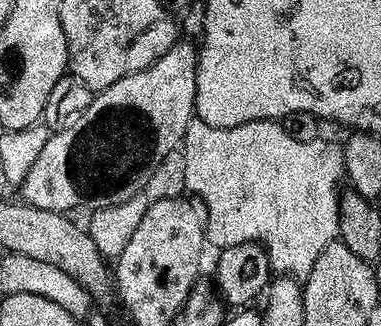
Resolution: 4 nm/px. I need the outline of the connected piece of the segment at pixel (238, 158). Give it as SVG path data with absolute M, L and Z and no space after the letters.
M198 118L195 119L195 121L189 126L186 140L184 140L181 145L181 157L183 156L183 180L185 183L187 183L187 188L189 191L196 192L196 194L203 199L204 205L202 204L202 207L205 209L205 227L207 230L208 241L214 242L214 240L227 240L223 242L234 242L236 244L253 244L258 242L262 244L264 248L266 248L267 253L269 254L269 262L271 263L272 269L274 269L276 273L282 274L284 277L306 278L313 270L313 266L316 265L318 258L324 253L325 248L331 243L340 239L339 203L341 197L341 187L339 188L339 183L344 183L345 180L345 169L343 167L343 148L340 147L338 143L326 143L319 138L314 138L314 140L298 140L297 137L290 136L290 134L287 133L283 127L284 125L282 123L273 120L258 120L252 124L237 126L236 128L214 128L213 126L209 126L204 120Z

